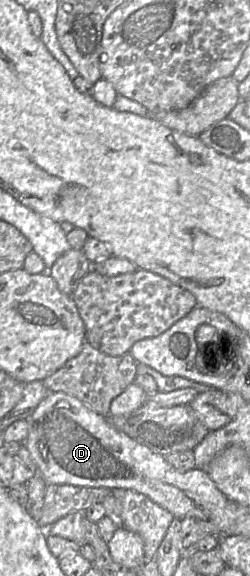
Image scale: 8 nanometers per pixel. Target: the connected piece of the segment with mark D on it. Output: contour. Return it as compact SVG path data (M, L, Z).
M62 392L50 393L26 419L28 435L24 445L37 466L37 473L47 485L72 485L93 488L129 489L148 496L168 510L175 518L196 517L209 520L213 515L222 515L227 497L217 488L203 469L179 472L166 458L138 443L117 430L105 416L101 416L80 400Z

